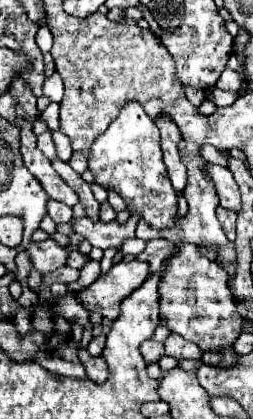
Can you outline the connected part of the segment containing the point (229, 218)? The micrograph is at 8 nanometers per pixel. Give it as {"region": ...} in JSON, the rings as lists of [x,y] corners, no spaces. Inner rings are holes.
{"region":[[[216,207],[216,215],[222,223],[222,229],[224,229],[228,241],[234,241],[236,239],[236,213],[228,211],[228,209],[222,209],[222,207]]]}

